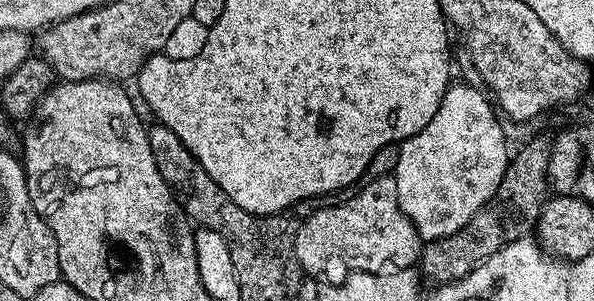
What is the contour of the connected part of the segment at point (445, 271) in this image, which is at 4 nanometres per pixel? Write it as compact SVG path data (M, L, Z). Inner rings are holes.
M534 136L518 153L506 161L504 178L496 186L496 194L468 218L468 222L456 234L445 236L423 247L420 257L420 272L427 281L434 280L435 285L451 284L453 280L464 278L473 268L480 266L492 254L517 240L527 239L535 231L540 218L542 205L548 199L548 181L546 167L550 161L549 139Z

